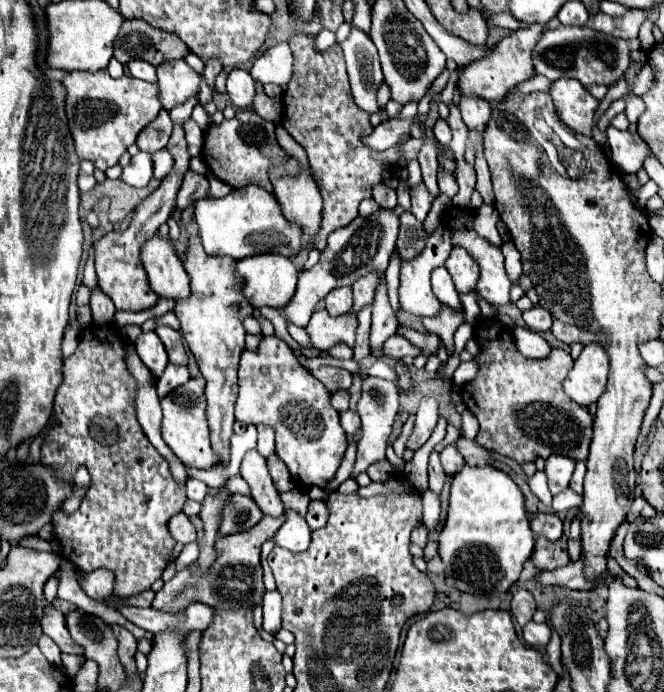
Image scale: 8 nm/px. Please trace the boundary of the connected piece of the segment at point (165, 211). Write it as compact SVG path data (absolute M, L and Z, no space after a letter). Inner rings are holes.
M174 124L166 150L172 154L174 166L172 166L170 174L160 182L158 190L152 192L144 202L140 202L140 206L136 206L136 210L132 214L132 222L124 232L120 232L120 234L108 232L104 238L100 238L94 244L98 286L112 298L112 302L118 310L140 312L140 310L148 310L148 308L156 306L156 302L160 300L160 296L148 284L146 272L144 272L142 262L140 262L140 248L142 248L142 242L146 242L150 236L154 236L158 232L160 224L164 224L168 220L170 210L176 204L176 190L180 188L180 182L188 170L190 154L188 154L188 144L184 138L184 128L180 124Z

